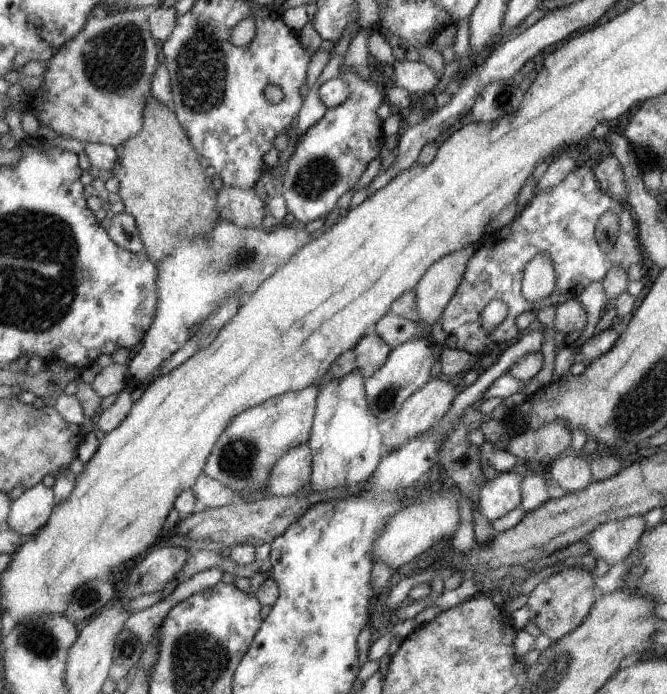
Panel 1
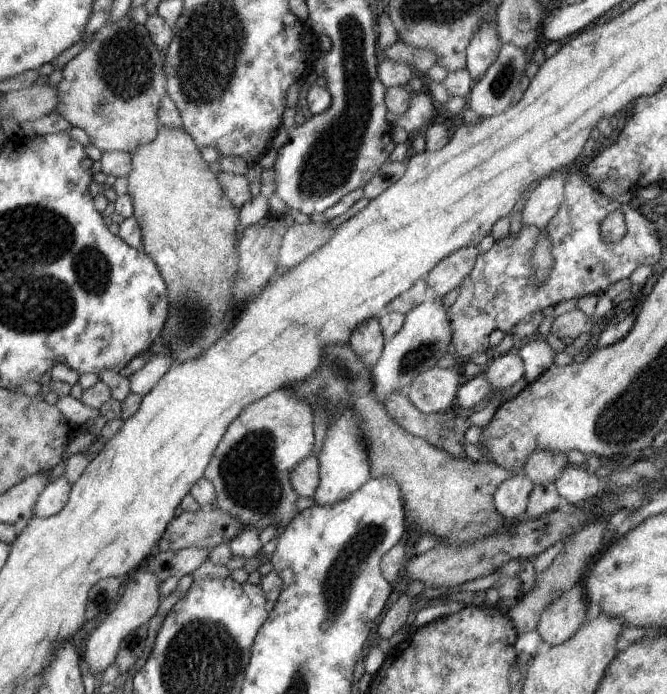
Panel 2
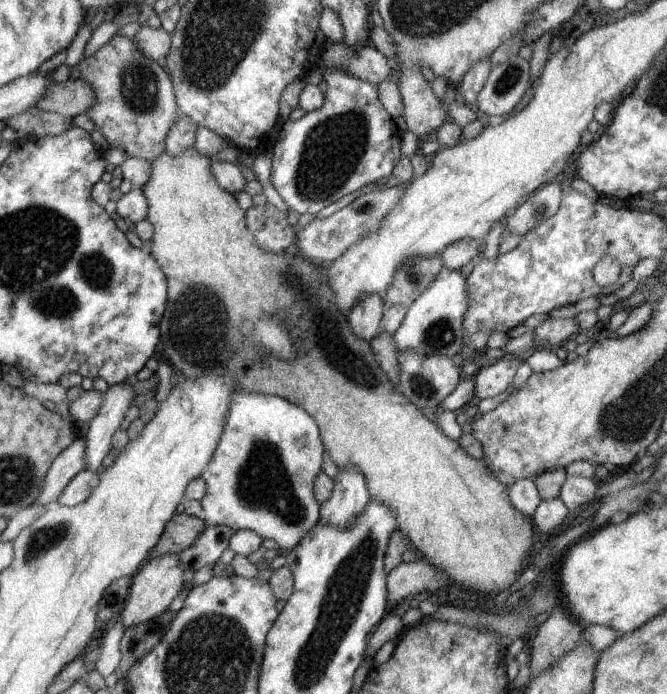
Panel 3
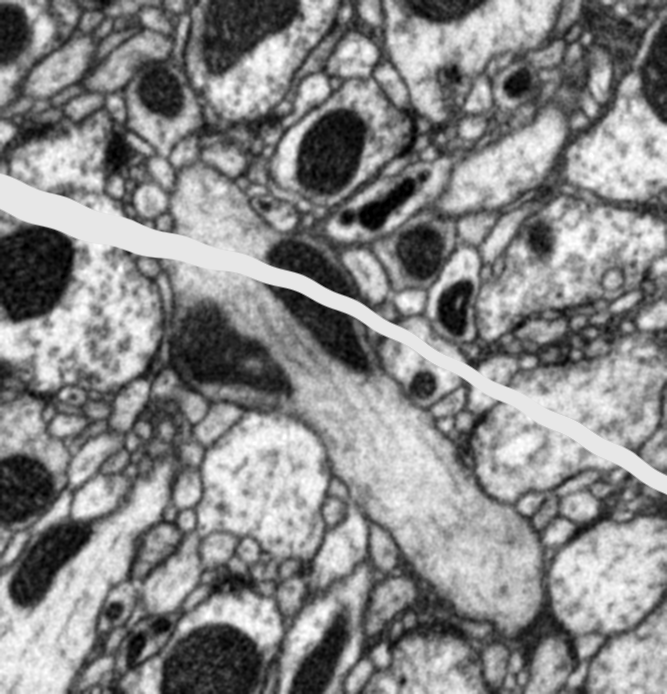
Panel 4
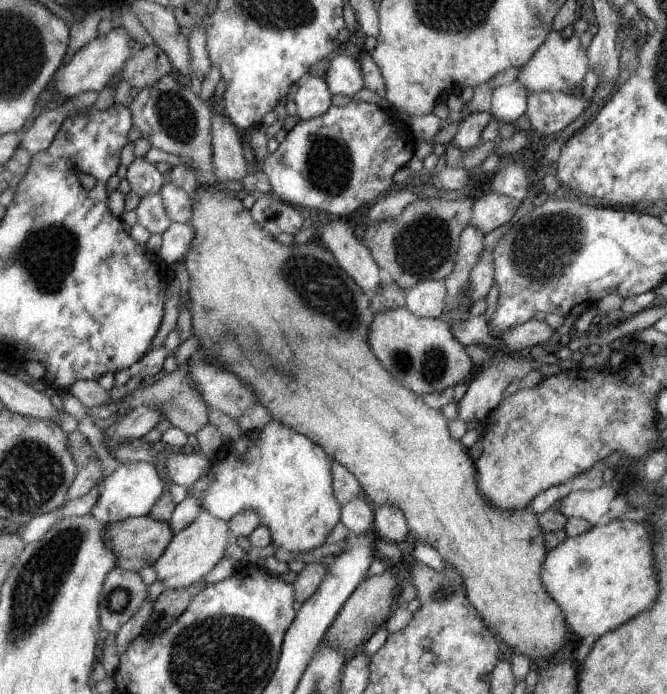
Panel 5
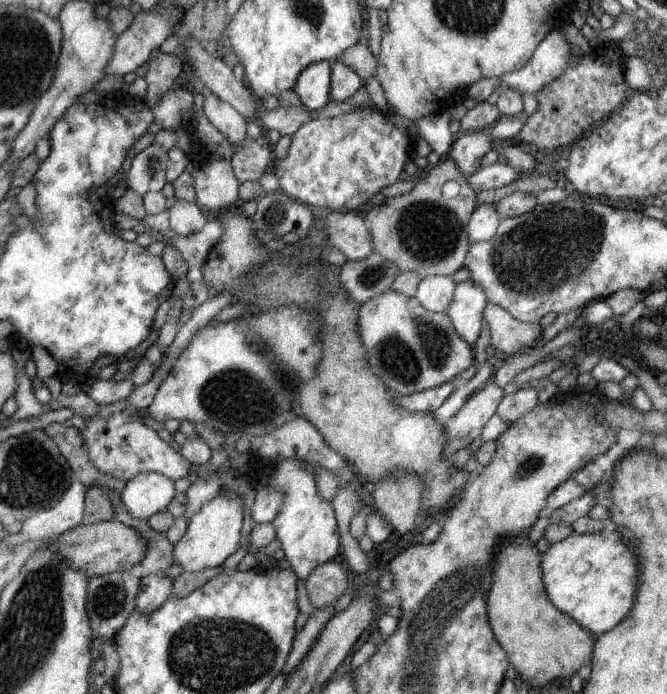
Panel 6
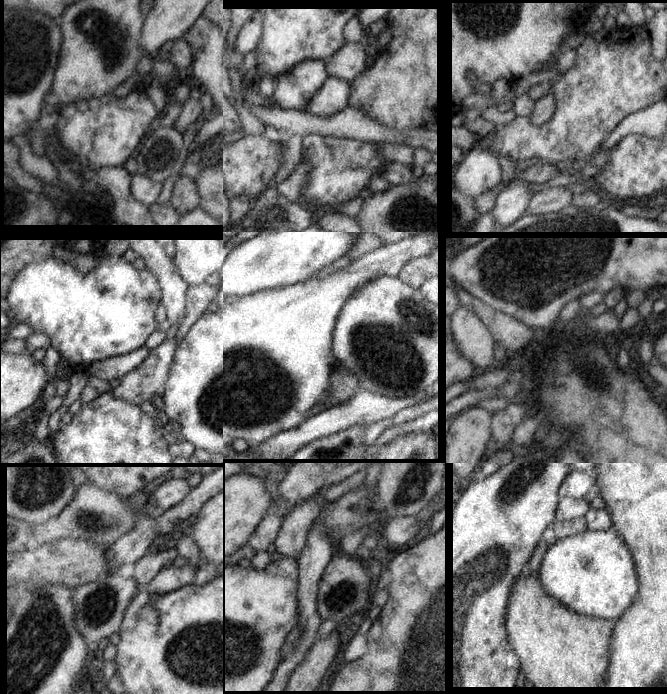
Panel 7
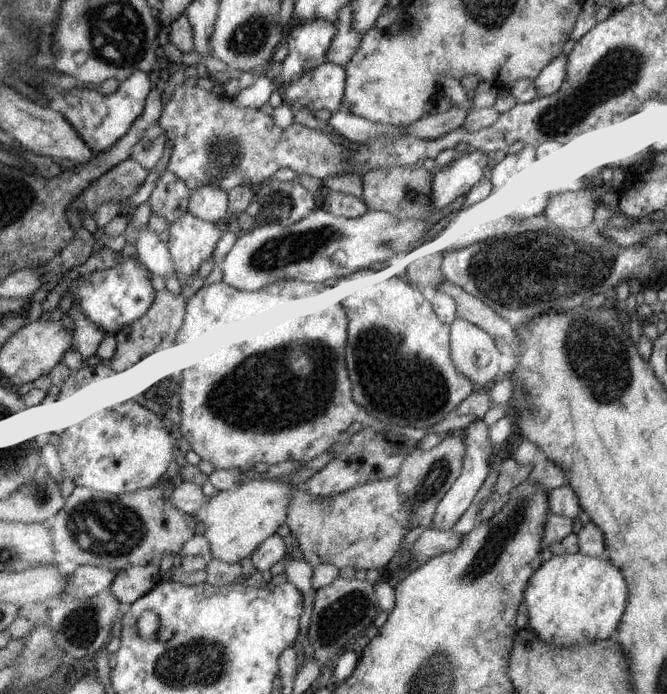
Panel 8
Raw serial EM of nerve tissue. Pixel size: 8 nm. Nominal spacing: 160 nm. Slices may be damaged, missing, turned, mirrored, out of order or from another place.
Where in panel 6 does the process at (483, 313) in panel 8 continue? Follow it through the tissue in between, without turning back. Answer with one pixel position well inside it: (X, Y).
(513, 337)

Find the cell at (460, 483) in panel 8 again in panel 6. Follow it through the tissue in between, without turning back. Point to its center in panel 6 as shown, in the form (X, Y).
(469, 423)

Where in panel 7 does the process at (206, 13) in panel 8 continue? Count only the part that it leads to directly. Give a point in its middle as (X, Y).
(208, 41)

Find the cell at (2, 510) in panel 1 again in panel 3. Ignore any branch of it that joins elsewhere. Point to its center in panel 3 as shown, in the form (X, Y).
(72, 462)

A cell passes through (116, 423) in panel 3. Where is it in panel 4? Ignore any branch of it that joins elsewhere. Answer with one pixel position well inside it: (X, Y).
(128, 404)

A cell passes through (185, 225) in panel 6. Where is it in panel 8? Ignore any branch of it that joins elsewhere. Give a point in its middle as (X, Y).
(192, 240)

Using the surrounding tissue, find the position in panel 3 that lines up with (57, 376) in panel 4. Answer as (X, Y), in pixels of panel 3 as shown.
(62, 364)

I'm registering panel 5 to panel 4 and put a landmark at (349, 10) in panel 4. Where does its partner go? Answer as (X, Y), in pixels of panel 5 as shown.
(344, 22)

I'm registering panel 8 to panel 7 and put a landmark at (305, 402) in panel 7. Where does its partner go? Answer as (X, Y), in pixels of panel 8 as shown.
(318, 421)

